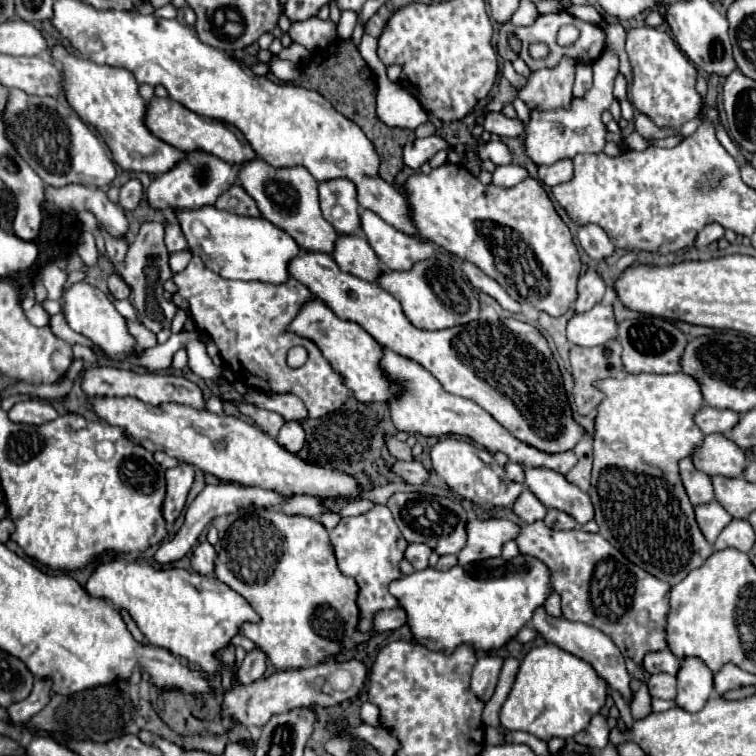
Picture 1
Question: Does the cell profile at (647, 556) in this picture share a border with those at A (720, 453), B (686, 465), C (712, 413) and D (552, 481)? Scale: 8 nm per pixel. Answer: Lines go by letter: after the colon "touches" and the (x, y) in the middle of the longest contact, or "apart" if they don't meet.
A: touches (697, 445)
B: touches (682, 482)
C: touches (696, 423)
D: touches (592, 504)

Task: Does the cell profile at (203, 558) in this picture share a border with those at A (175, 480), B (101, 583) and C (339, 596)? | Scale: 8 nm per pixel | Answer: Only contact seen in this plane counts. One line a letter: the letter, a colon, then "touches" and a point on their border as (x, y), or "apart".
A: apart
B: touches (201, 573)
C: touches (214, 564)

